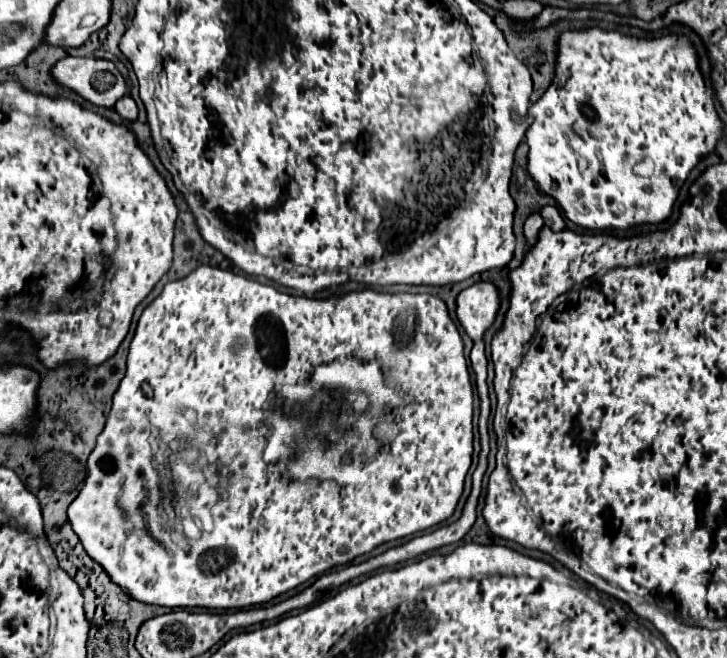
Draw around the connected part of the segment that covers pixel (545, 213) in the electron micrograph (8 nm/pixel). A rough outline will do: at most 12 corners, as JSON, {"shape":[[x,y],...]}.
{"shape":[[556,206],[540,210],[544,226],[550,230],[564,230],[564,218]]}

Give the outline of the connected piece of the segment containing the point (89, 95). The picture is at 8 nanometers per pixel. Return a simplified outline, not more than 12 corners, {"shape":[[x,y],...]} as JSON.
{"shape":[[66,56],[52,76],[112,108],[126,80],[110,60]]}

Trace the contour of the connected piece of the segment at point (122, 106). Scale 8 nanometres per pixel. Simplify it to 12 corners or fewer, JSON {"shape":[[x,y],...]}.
{"shape":[[124,96],[116,112],[124,120],[138,118],[138,106],[130,96]]}

